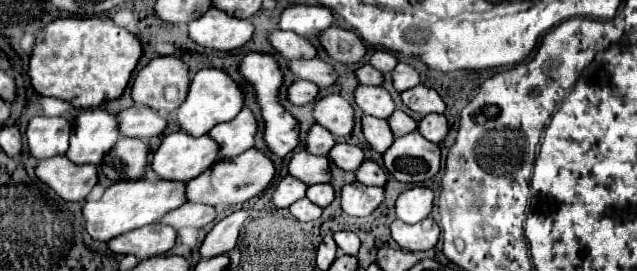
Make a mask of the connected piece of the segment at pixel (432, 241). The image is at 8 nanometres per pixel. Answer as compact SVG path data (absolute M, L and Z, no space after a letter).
M431 217L415 223L415 225L405 225L397 219L391 225L391 235L403 249L417 253L417 251L429 251L437 245L439 227Z

